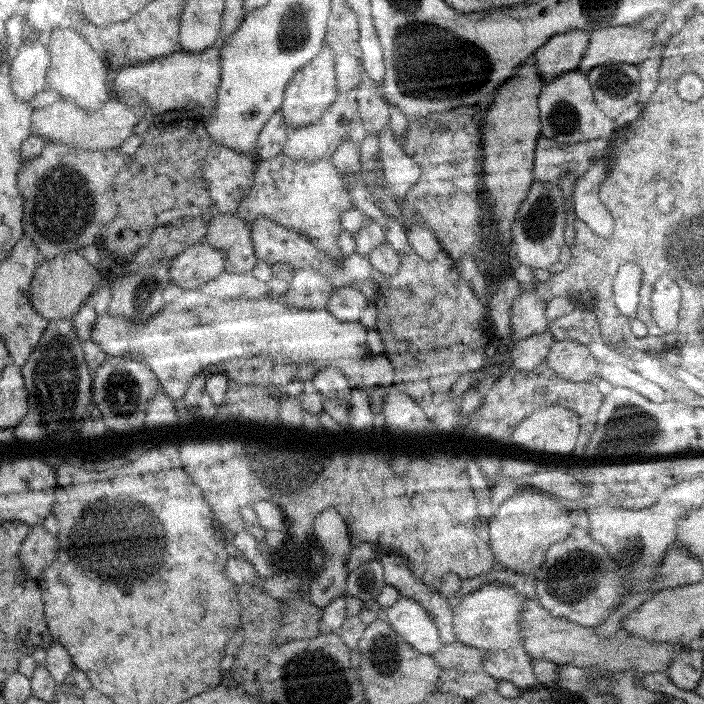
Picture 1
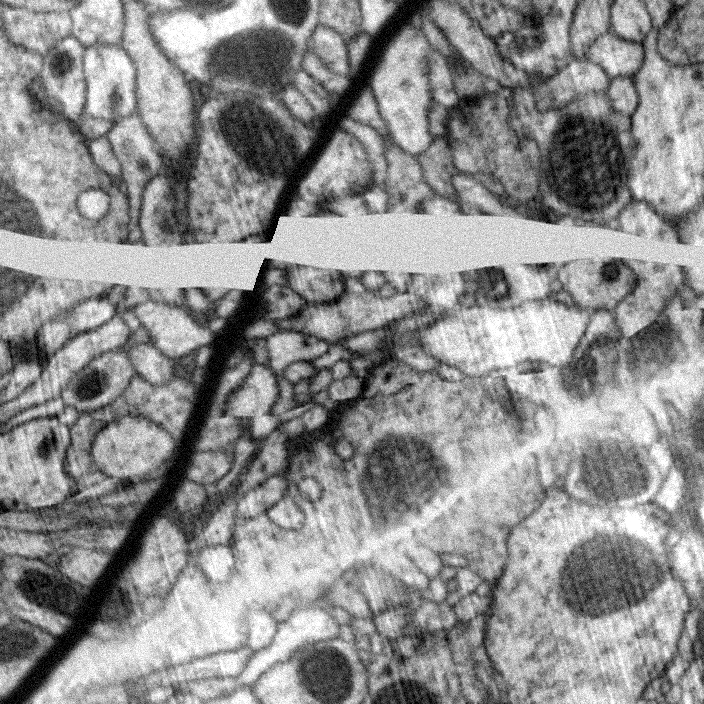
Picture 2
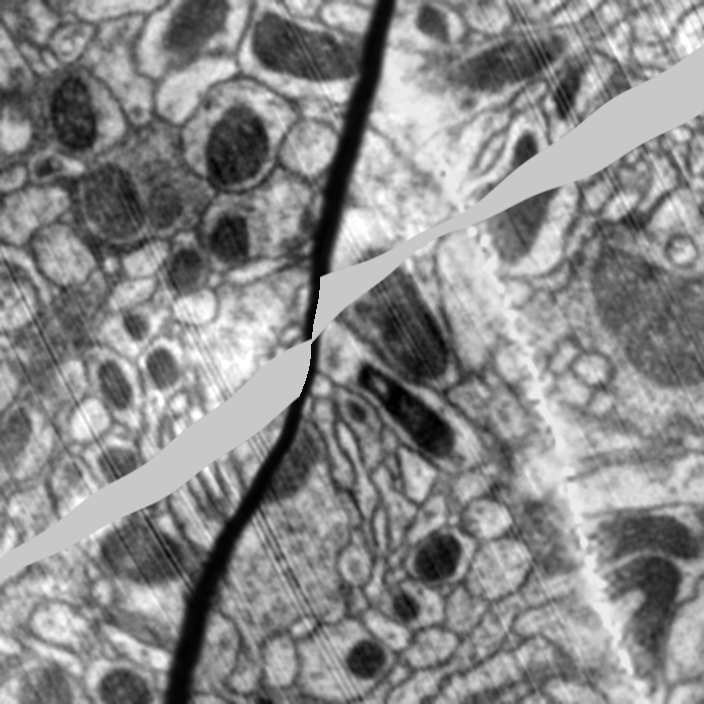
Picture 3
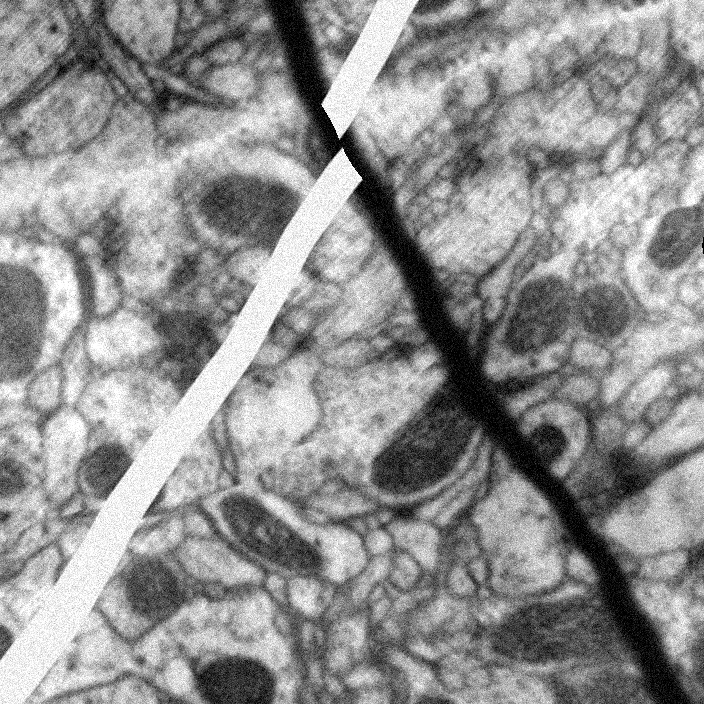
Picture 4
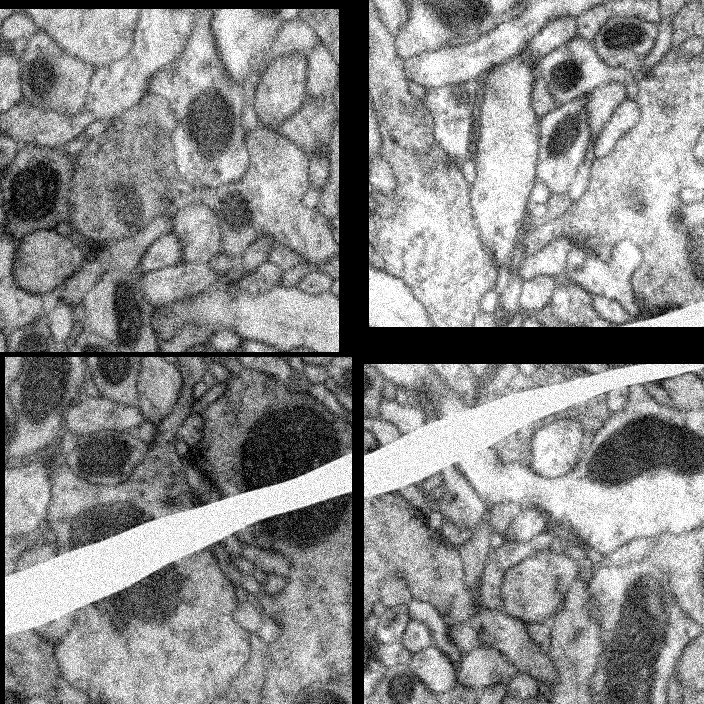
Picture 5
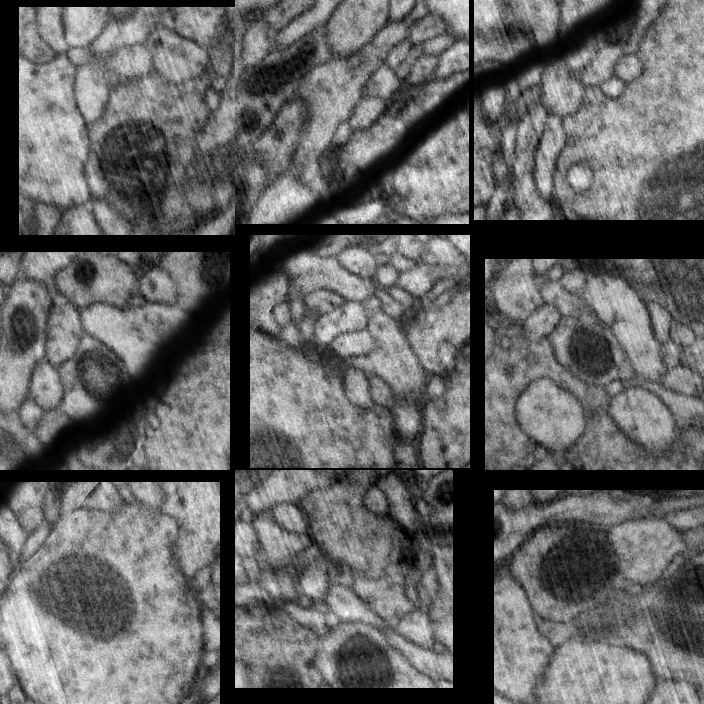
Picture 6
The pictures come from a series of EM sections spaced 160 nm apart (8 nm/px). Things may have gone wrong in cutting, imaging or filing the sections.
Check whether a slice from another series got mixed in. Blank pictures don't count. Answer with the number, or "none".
4

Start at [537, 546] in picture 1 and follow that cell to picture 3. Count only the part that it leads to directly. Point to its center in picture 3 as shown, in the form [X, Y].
[500, 567]

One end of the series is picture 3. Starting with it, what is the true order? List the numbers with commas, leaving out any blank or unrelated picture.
3, 5, 1, 2, 6

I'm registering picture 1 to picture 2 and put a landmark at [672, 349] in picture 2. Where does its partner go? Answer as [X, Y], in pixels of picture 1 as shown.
[37, 364]

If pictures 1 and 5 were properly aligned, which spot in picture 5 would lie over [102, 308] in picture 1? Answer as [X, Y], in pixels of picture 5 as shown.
[82, 279]

